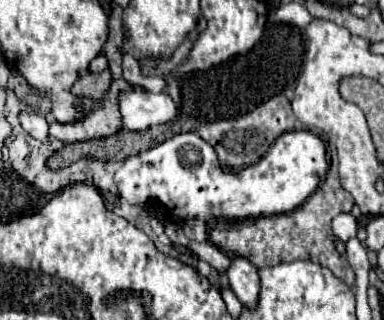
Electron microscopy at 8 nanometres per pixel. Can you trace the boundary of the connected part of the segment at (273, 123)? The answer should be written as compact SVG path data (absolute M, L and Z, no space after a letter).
M280 93L276 97L272 97L270 101L262 103L260 107L256 107L254 111L250 111L248 115L244 117L238 117L238 119L220 119L220 121L212 121L212 123L206 123L198 129L198 135L202 139L206 139L218 153L220 157L220 163L224 167L230 167L230 169L240 169L244 165L250 165L250 163L256 163L260 157L266 155L266 151L270 149L270 145L284 133L284 131L292 131L296 129L298 121L292 113L292 107L288 103L288 99Z

